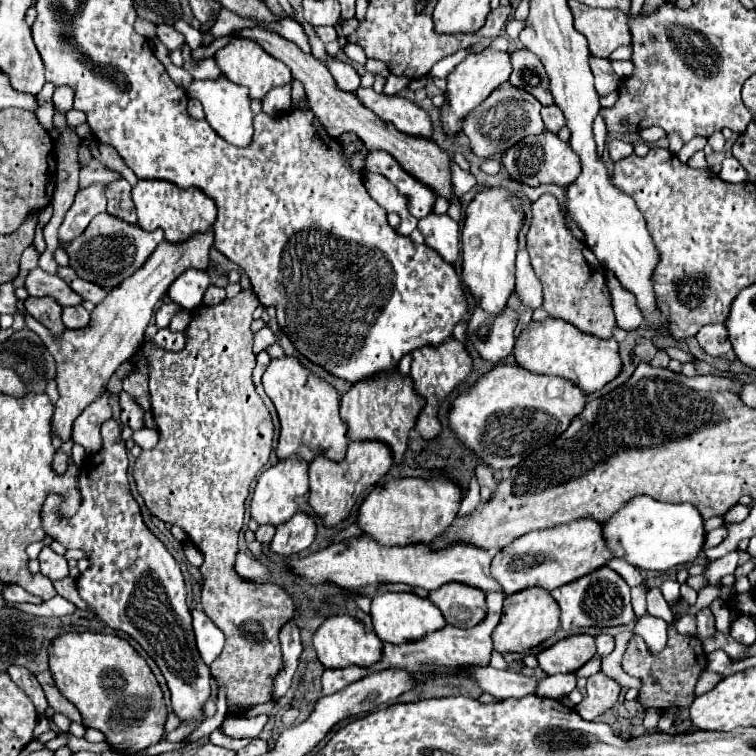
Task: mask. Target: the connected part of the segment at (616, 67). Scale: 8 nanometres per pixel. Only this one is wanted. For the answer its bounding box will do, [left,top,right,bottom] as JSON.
[611,60,633,78]

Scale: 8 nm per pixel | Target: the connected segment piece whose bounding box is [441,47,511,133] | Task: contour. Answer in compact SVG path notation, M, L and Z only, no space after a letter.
M485 47L481 53L473 53L467 55L447 77L447 101L441 107L441 121L447 133L455 133L461 131L461 121L463 117L475 109L493 89L497 89L501 83L505 83L511 75L511 61L509 61L509 53L497 51L493 47Z

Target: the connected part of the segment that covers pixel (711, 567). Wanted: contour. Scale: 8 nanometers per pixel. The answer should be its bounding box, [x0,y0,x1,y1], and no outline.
[705,551,739,585]

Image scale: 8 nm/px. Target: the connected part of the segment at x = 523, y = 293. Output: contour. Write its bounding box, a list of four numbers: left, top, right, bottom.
[517,249,543,309]

